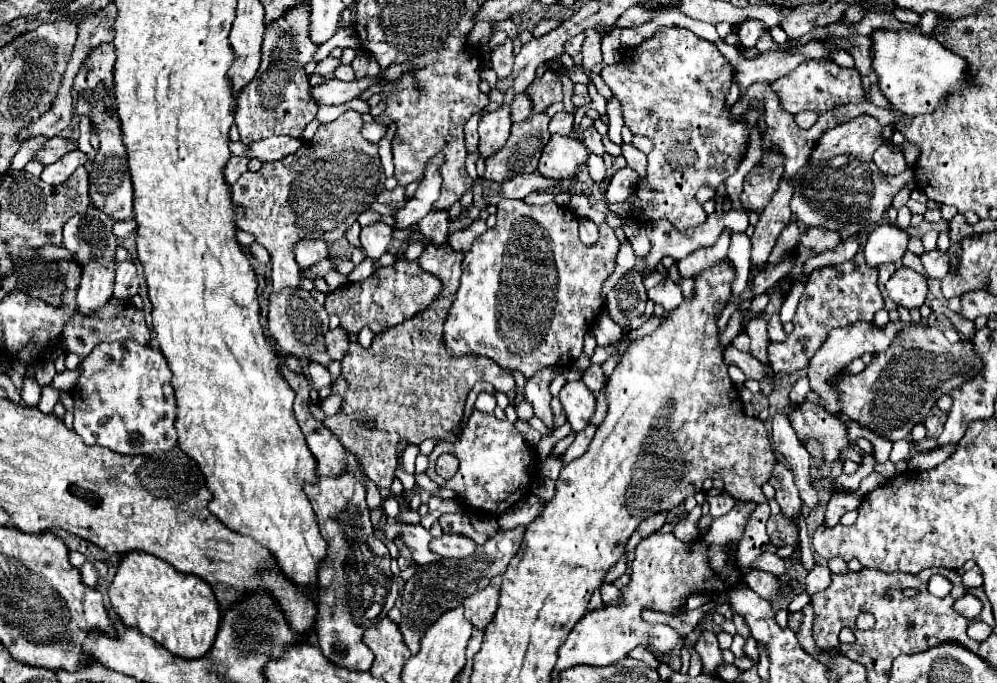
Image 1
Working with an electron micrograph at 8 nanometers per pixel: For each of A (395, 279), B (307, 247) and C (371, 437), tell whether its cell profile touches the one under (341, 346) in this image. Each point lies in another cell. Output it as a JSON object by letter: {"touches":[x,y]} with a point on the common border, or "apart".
{"A":{"touches":[343,328]},"B":"apart","C":{"touches":[347,353]}}

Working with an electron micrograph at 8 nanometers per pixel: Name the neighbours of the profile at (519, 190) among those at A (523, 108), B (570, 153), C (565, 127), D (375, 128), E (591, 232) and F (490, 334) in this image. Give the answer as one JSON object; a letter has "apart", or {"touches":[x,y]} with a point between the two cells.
{"A":"apart","B":{"touches":[548,177]},"C":"apart","D":"apart","E":"apart","F":{"touches":[514,198]}}

